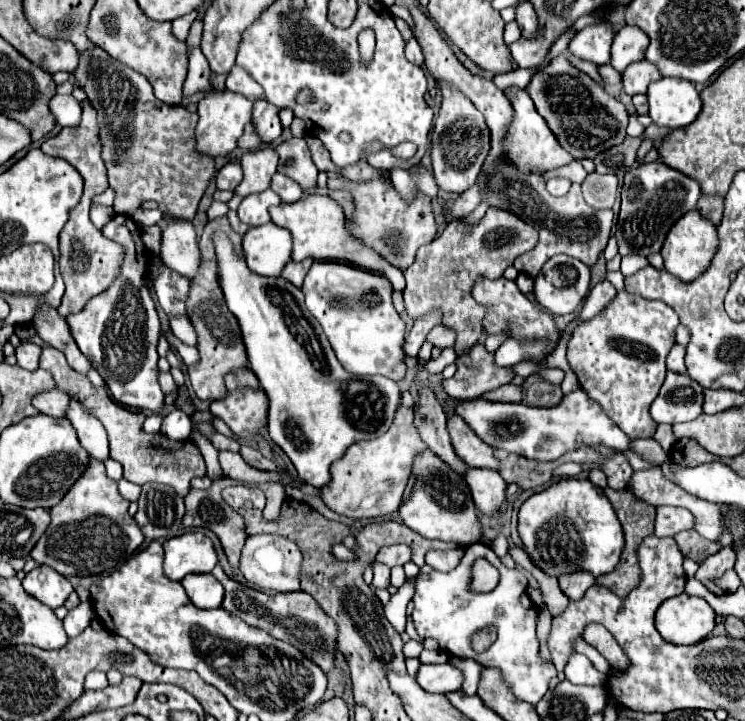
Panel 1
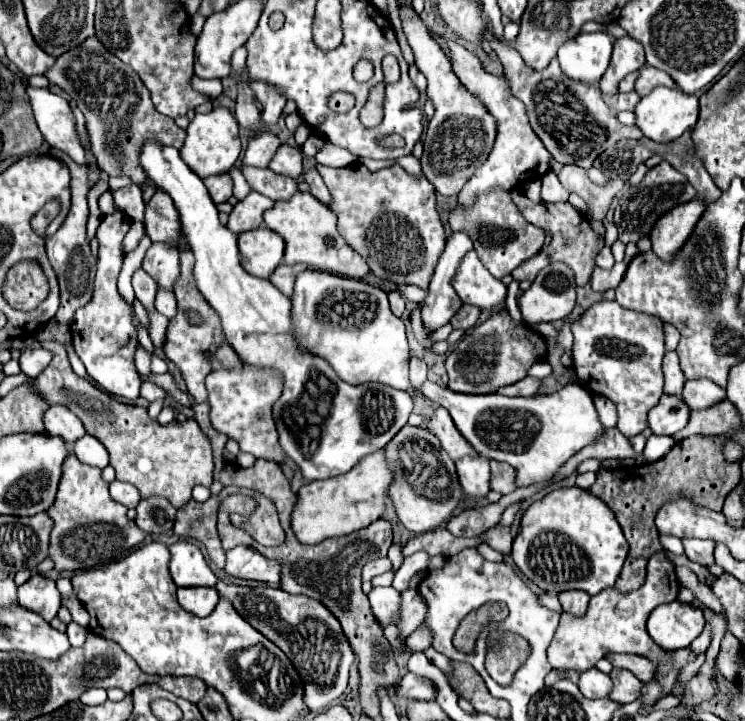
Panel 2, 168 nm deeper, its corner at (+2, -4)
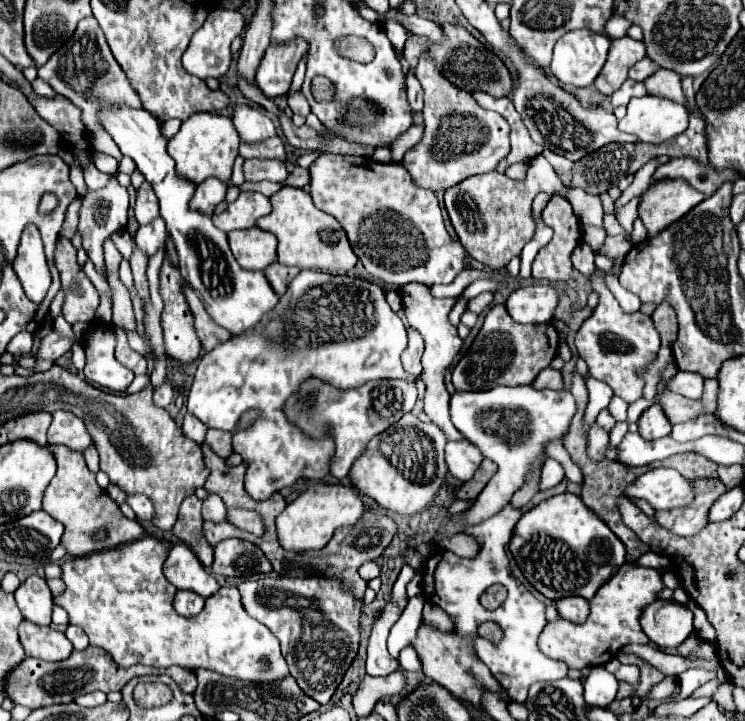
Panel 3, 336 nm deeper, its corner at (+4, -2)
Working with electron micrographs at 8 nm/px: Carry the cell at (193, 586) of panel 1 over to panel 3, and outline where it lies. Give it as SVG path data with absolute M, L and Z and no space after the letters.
M178 590L174 598L174 608L182 616L194 616L200 614L200 610L204 608L204 598L190 590Z

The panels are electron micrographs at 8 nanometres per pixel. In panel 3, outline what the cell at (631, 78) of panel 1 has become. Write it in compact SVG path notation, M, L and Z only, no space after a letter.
M656 70L652 76L644 80L644 86L648 94L660 96L660 98L670 98L674 102L682 102L686 106L686 98L680 88L680 76L676 72L668 70Z

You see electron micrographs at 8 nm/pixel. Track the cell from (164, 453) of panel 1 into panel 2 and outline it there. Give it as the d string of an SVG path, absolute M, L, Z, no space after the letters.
M42 342L42 346L52 350L54 358L34 380L34 392L40 392L50 406L62 404L82 420L86 432L98 438L108 450L110 466L116 470L116 480L136 486L142 498L162 496L176 508L184 506L192 498L192 488L196 484L212 484L212 448L196 420L184 420L182 424L170 422L162 426L148 416L146 408L122 404L86 378L76 376L60 342Z

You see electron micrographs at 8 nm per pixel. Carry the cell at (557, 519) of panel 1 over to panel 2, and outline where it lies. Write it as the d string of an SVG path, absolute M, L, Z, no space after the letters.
M558 488L528 506L512 544L512 558L522 574L550 594L582 590L598 594L614 586L628 554L628 542L608 506L586 490Z

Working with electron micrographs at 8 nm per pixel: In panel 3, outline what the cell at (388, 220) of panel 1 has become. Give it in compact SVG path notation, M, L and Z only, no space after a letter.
M320 154L310 166L310 196L314 204L332 214L340 226L344 228L354 254L360 258L364 268L384 284L406 286L412 282L434 286L434 284L450 284L454 278L472 268L472 258L466 254L462 244L454 240L442 220L442 212L438 206L438 198L432 190L424 190L414 184L412 176L404 168L402 162L380 164L372 158L362 156L338 156L338 154Z

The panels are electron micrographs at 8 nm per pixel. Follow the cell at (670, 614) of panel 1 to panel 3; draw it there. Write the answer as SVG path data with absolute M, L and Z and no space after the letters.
M656 600L644 608L640 624L650 642L660 648L676 648L694 632L694 614L674 600Z

